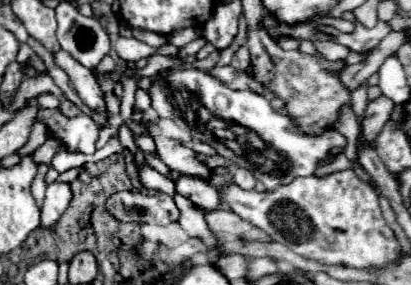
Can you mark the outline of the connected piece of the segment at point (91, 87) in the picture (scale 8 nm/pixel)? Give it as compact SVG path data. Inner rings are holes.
M58 49L56 53L52 53L52 57L54 57L54 63L68 73L68 77L74 83L74 89L78 91L84 105L90 109L96 109L98 113L106 113L104 95L92 75L92 71L86 69L84 65L80 65L78 61L74 61L74 57L70 57L64 49Z

